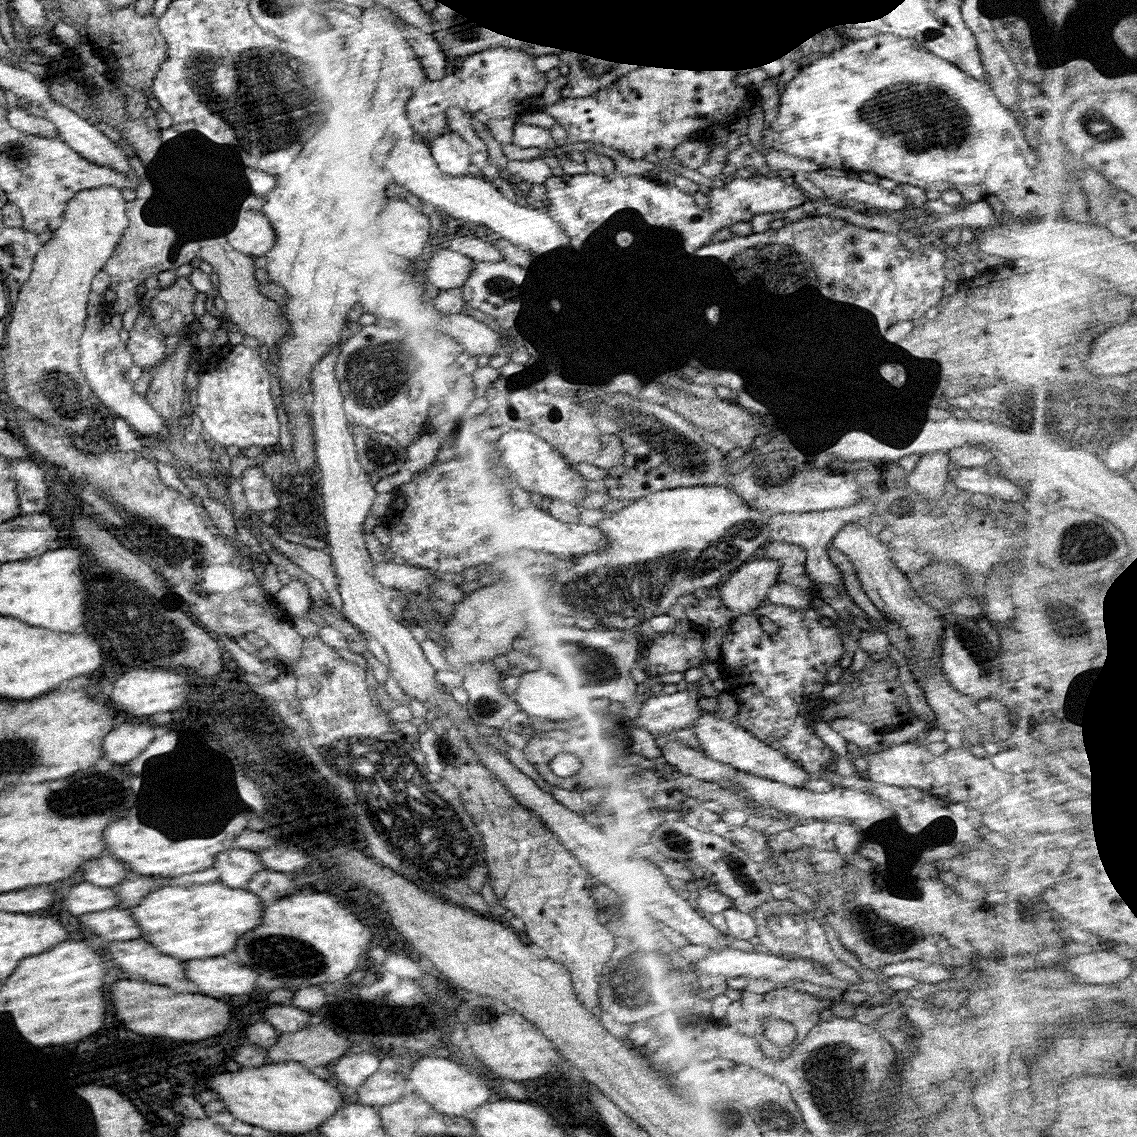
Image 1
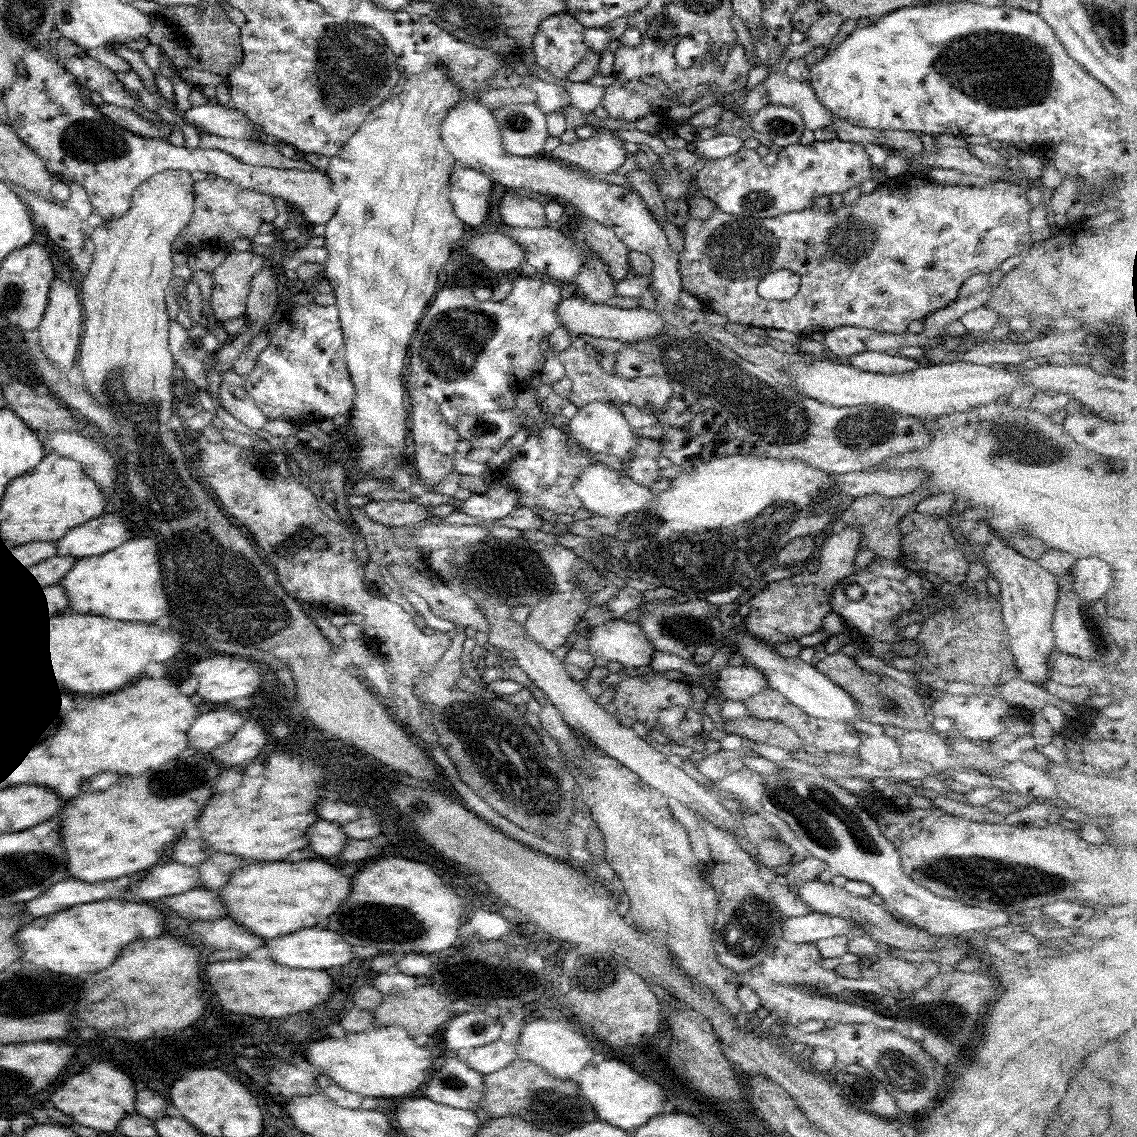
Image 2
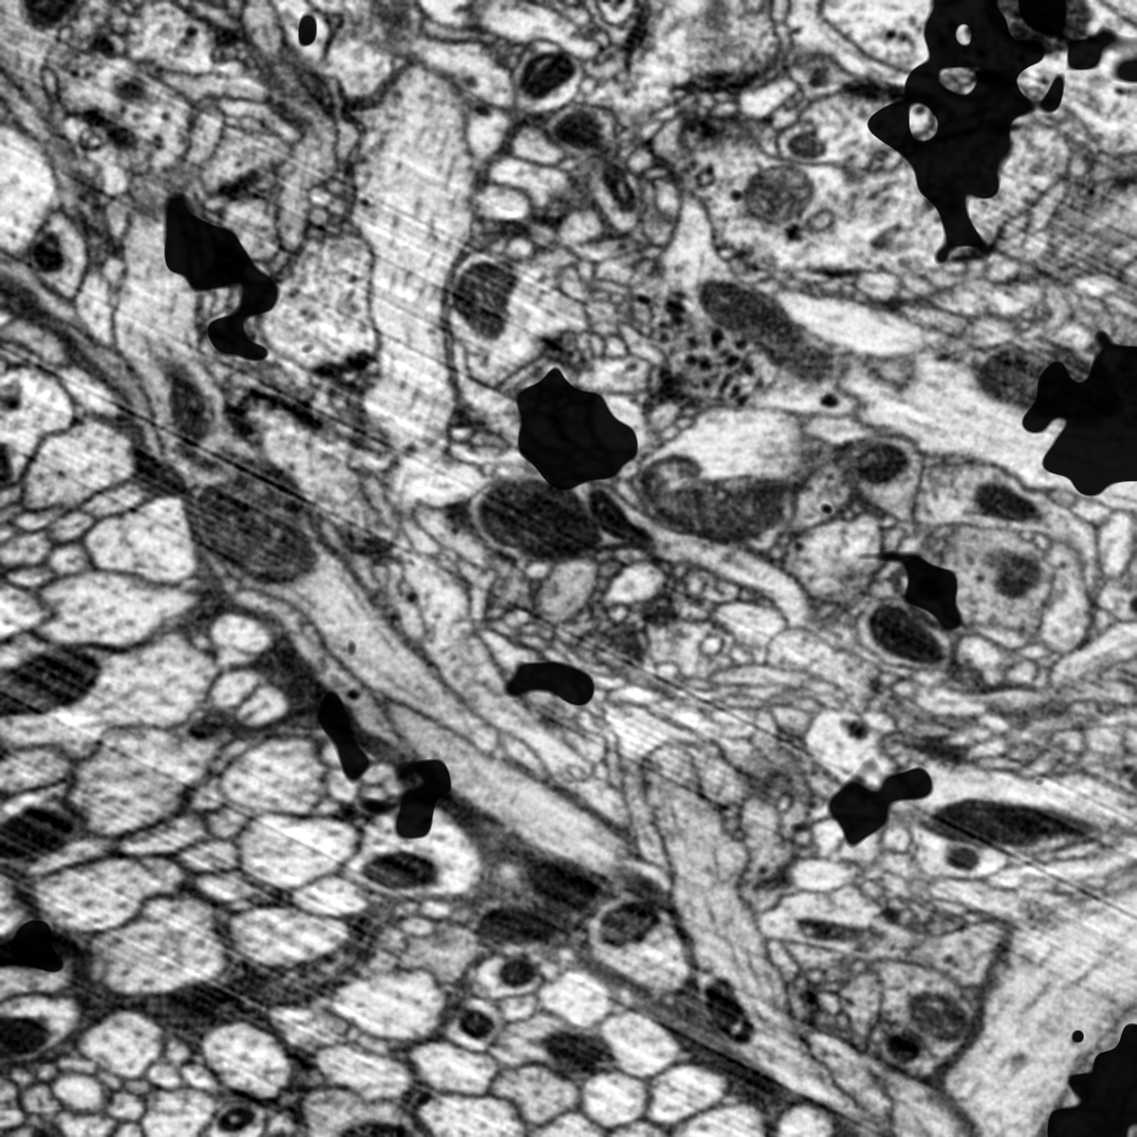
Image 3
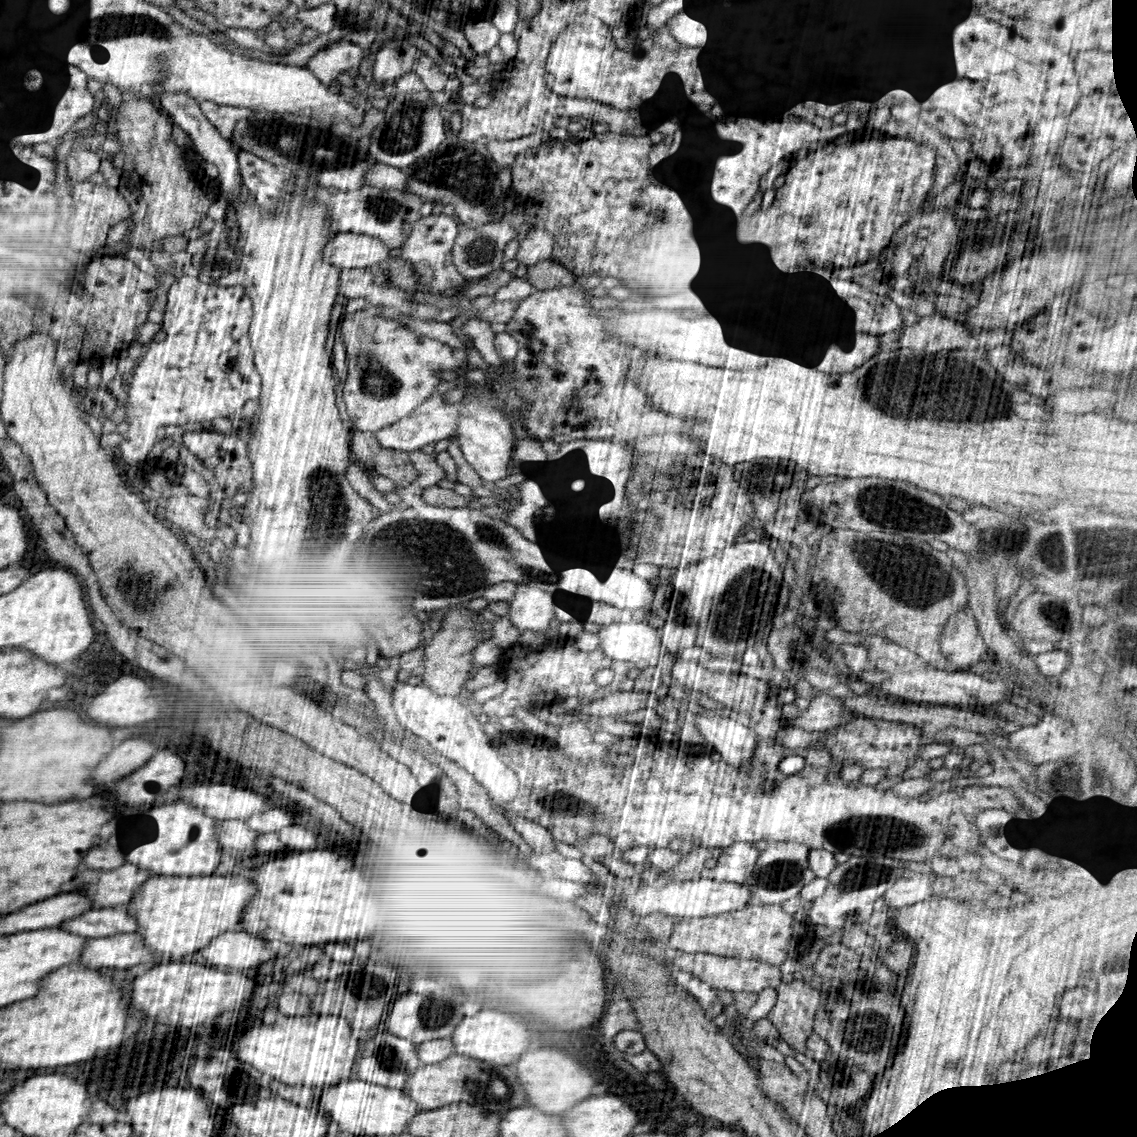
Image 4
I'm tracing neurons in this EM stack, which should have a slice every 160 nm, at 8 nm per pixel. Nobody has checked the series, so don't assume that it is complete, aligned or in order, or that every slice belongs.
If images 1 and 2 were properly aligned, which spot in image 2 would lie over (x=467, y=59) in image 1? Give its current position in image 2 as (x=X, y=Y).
(x=538, y=34)

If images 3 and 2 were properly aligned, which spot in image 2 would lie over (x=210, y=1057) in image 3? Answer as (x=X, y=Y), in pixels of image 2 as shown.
(x=170, y=1109)

